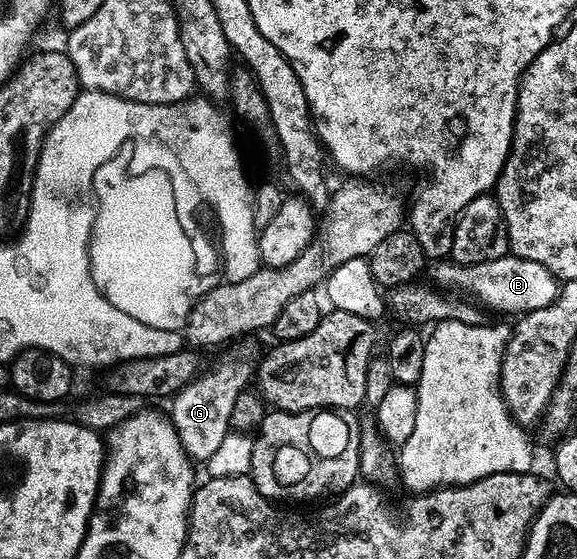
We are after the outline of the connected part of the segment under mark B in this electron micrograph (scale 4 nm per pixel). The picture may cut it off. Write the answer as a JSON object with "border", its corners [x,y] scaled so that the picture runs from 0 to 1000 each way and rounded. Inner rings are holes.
{"border":[[[884,456],[821,474],[794,474],[783,463],[764,463],[752,474],[757,474],[747,497],[752,512],[773,521],[797,521],[842,555],[856,553],[861,560],[919,560],[934,549],[948,549],[969,522],[967,497],[958,494],[953,481],[941,478],[941,470],[927,470],[905,460]]]}

